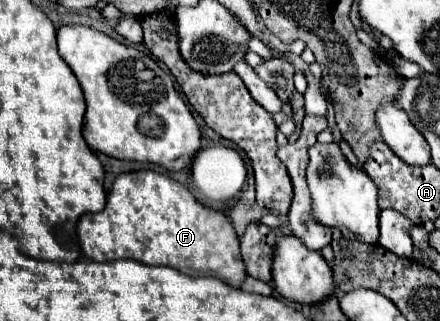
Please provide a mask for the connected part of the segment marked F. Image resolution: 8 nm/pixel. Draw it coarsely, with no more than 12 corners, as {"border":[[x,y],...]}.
{"border":[[156,171],[114,179],[78,221],[94,261],[136,259],[232,287],[226,215]]}

